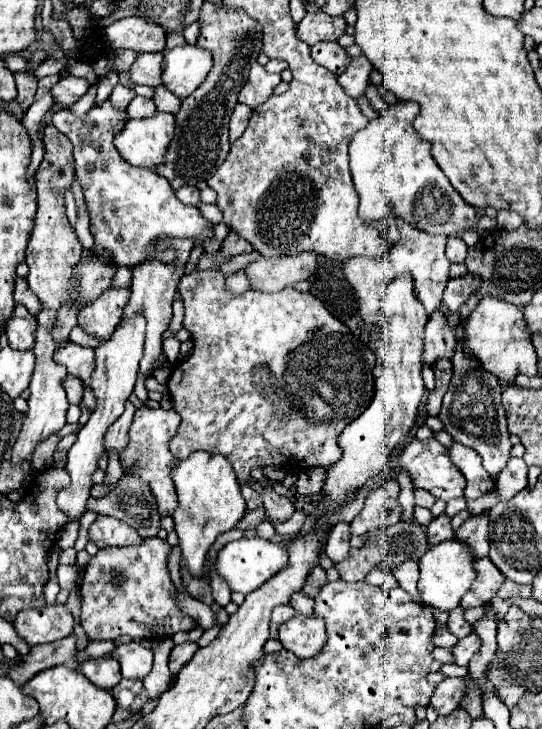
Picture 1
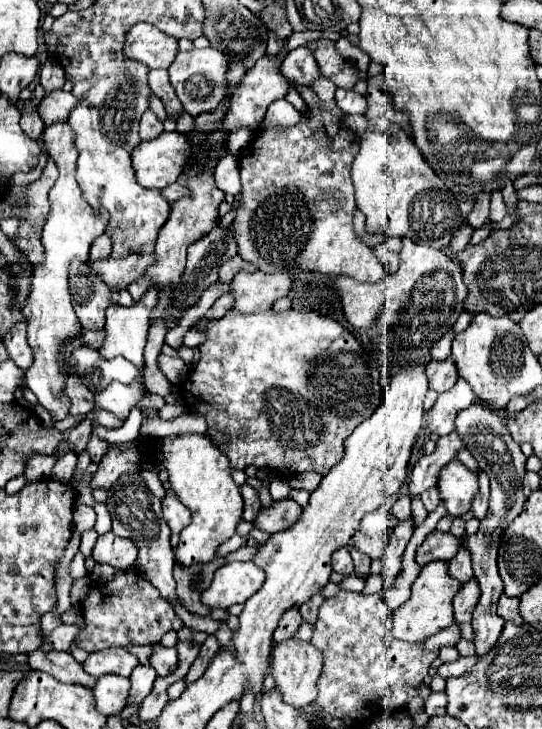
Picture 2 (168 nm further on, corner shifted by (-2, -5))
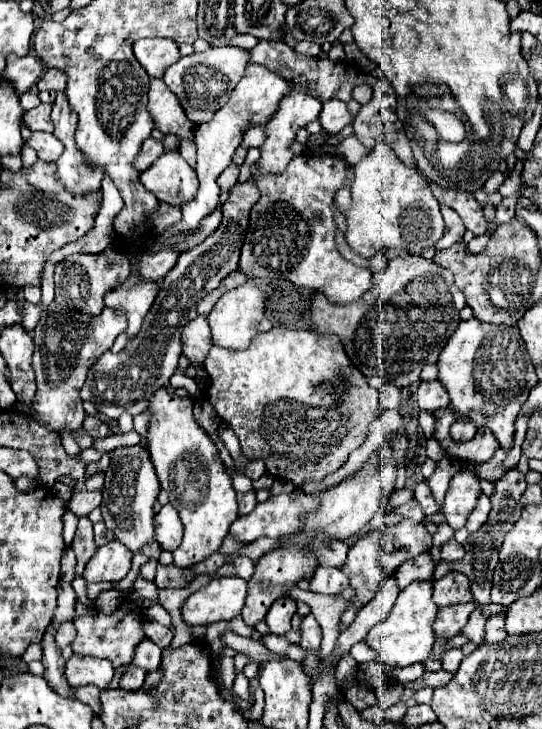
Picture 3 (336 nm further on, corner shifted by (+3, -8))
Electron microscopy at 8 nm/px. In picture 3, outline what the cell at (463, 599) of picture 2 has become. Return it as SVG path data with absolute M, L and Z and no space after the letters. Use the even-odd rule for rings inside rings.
M468 602L468 604L456 604L452 608L440 610L438 620L434 620L436 638L452 638L454 634L458 634L466 626L468 616L472 614L474 608L476 604Z

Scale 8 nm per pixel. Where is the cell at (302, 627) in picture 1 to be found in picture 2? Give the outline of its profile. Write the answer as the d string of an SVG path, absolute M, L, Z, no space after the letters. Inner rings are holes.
M291 637L289 641L281 641L273 647L269 673L275 677L275 685L281 689L283 701L293 707L309 705L317 697L315 681L319 679L321 669L323 669L323 655L319 653L319 649L315 649L315 645L311 645L311 641L299 641Z

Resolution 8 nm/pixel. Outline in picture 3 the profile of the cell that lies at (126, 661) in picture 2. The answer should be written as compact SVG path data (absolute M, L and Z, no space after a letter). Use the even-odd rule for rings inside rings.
M74 654L66 662L64 676L66 676L66 680L68 680L68 684L72 688L94 684L94 686L98 686L102 690L102 688L106 688L110 684L110 680L114 676L114 668L112 668L112 664L108 660Z

